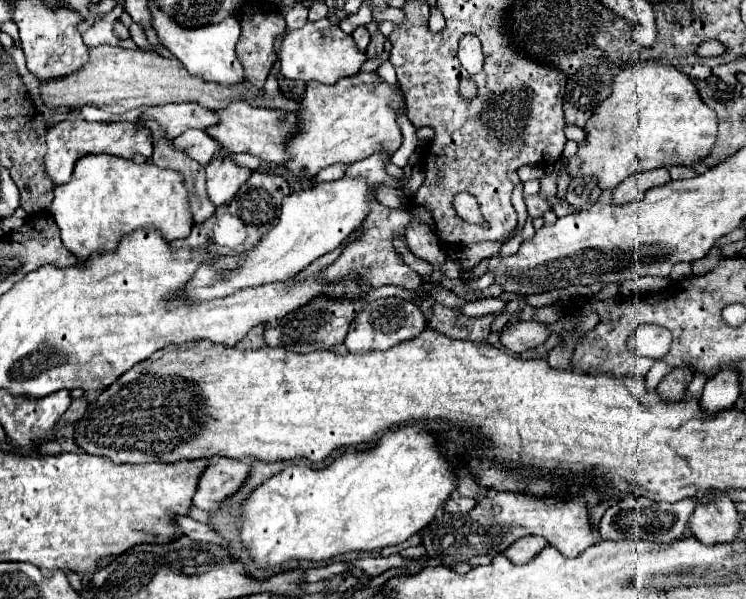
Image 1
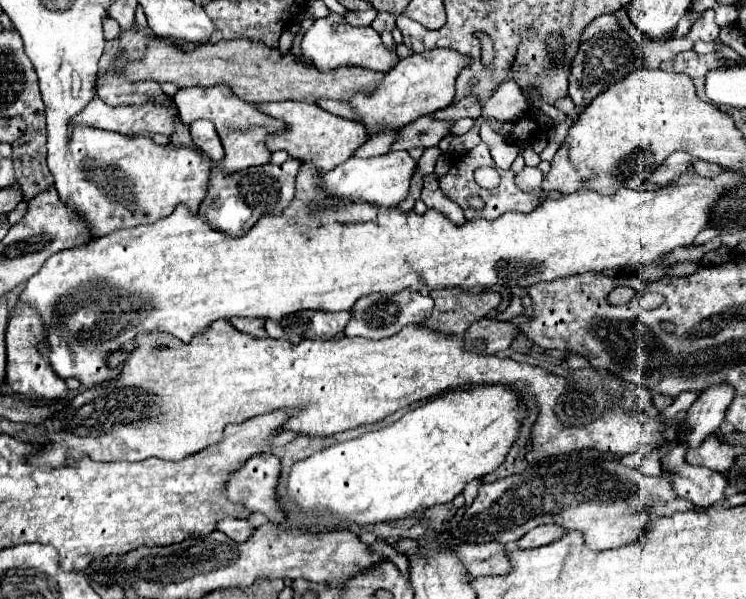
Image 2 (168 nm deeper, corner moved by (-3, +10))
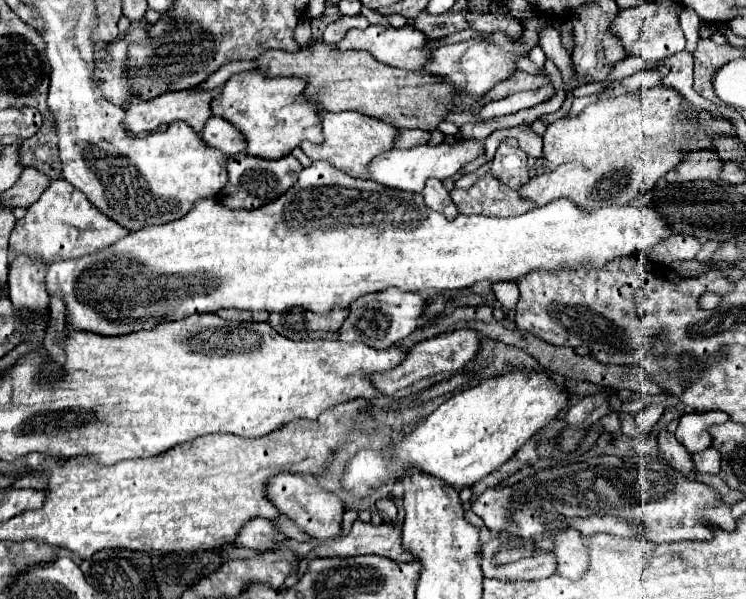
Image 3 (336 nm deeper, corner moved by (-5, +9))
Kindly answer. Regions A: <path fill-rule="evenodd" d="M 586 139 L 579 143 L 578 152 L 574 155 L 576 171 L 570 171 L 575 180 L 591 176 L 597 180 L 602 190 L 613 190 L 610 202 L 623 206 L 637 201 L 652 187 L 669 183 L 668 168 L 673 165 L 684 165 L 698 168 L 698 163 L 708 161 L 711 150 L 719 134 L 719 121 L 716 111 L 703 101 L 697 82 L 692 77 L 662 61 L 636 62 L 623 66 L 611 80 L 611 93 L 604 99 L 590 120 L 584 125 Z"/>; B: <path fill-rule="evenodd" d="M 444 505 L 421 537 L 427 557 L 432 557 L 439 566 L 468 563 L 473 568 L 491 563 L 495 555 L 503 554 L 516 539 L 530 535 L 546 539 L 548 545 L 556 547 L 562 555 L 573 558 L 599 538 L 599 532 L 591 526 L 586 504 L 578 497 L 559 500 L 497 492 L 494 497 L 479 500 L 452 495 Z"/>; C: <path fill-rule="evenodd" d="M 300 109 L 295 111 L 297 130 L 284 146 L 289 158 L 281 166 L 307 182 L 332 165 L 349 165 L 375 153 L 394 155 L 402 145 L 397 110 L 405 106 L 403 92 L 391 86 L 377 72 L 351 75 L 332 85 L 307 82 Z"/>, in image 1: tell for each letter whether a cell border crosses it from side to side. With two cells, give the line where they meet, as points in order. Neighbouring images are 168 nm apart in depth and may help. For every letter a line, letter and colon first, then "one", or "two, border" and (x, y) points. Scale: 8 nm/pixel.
A: two, border (667, 168), (658, 167), (634, 173), (624, 178), (613, 190)
B: two, border (477, 500), (475, 505), (467, 511), (454, 513), (443, 509)
C: one

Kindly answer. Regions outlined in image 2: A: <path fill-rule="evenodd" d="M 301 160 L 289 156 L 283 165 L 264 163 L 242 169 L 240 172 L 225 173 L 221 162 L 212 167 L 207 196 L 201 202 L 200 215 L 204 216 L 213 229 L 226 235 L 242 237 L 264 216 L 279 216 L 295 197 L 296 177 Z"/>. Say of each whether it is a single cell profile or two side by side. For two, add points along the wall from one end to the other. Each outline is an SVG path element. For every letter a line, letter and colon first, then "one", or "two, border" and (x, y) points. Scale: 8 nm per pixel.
A: one

